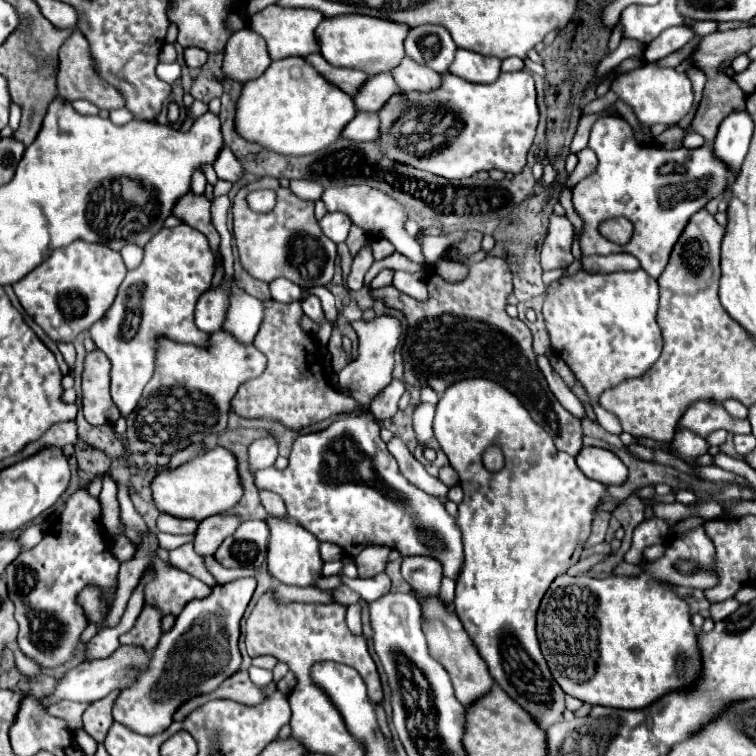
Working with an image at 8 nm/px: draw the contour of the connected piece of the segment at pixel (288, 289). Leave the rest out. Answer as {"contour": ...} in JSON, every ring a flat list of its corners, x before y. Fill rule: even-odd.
{"contour":[[278,278,278,280,272,280,270,282,270,296,276,302,292,302,292,300,298,300,300,298,300,292,302,292,302,288,298,284,290,282,290,280]]}

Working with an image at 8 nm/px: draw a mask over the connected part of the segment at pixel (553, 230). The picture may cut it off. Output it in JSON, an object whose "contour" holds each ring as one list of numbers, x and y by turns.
{"contour":[[552,214,550,224,548,224,548,234,542,244,540,252,540,262,542,270,560,270,568,268,574,262,574,256,570,252,572,246,572,224,566,216]]}

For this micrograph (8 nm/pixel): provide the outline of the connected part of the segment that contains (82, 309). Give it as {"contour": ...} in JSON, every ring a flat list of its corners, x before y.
{"contour":[[72,242,68,248,54,250,48,260,14,284,22,308,54,340,72,342,82,330,88,330,112,306,116,290,126,276,126,264,120,252,106,244]]}

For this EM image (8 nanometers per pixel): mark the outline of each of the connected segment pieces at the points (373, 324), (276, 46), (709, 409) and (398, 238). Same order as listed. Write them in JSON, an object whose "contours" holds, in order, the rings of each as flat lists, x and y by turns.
{"contours":[[[382,314,374,316,374,320,358,320,351,322,356,328,358,338,360,338,360,352,354,362,350,362,340,374,338,374,338,384,350,388,352,398,362,404,364,410,368,410,370,400,384,390,390,380,392,380,392,368,394,368,394,350,400,342,402,336,402,322,394,314]],[[270,4,264,10,248,16,248,28,252,28,258,36,264,36,268,46,268,54,272,60,282,60,288,56,306,56,318,52,318,44,314,40,314,30,322,22,322,14,318,10,308,8,282,8,278,4]],[[696,402,692,404,684,416,678,420,676,430,692,430,694,434,706,438,714,430,728,430,732,434,750,434,748,420,728,418,728,412,717,402]],[[340,186,340,188,326,188,324,194,322,194,322,200,328,208,328,212,346,212,354,224,362,226,366,230,368,236,372,238,388,238,394,248,404,254,406,258,410,258,412,262,416,264,424,264,424,254,422,254,422,248,420,244,416,242,416,238,410,238,404,230,404,222,406,222,406,212,404,208,392,200,390,196,386,196,384,192,380,190,374,190,374,188,368,188,368,186]]]}

